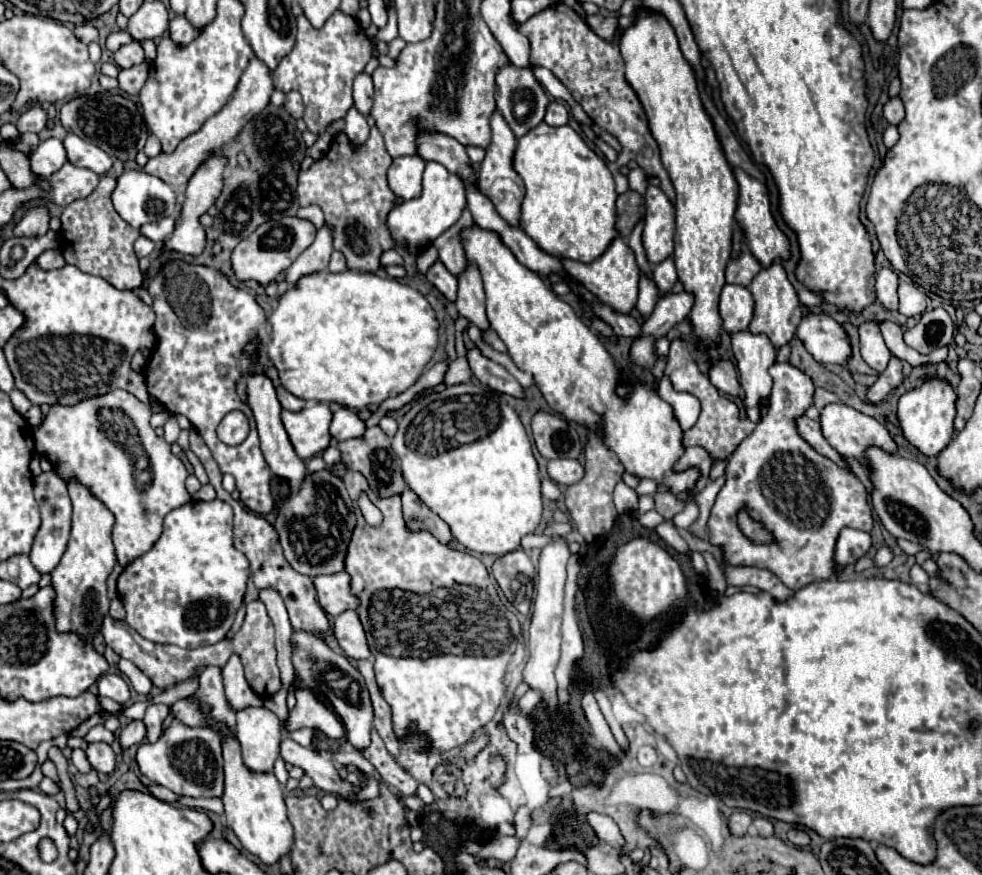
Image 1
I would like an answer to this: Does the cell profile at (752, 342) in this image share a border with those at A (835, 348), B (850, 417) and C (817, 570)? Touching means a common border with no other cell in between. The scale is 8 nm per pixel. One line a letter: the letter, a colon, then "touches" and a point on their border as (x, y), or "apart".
A: apart
B: apart
C: touches (772, 379)

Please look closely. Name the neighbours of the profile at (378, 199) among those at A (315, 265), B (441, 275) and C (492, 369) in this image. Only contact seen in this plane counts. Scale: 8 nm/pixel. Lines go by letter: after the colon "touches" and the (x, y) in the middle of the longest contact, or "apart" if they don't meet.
A: touches (331, 236)
B: apart
C: apart

